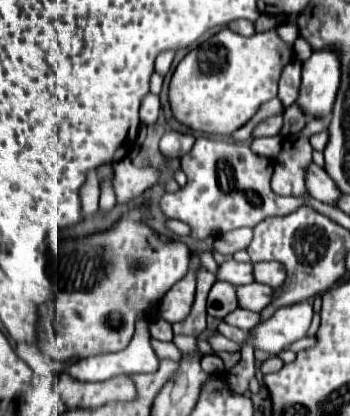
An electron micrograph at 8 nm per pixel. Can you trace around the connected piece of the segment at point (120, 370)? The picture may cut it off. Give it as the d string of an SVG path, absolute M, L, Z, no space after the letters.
M144 320L138 324L138 332L126 350L116 352L116 354L78 360L76 364L66 368L66 374L82 382L100 382L100 380L108 380L118 374L156 372L158 364L160 362L150 346L148 322Z

